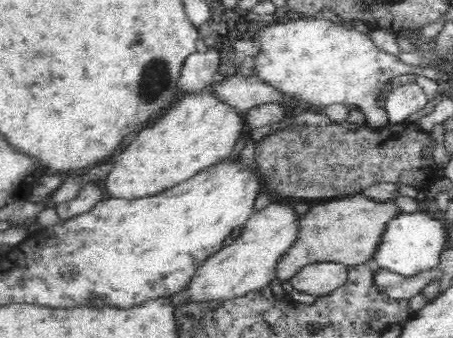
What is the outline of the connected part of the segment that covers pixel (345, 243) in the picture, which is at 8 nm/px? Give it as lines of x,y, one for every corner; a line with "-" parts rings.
362,193
341,200
317,202
311,204
305,216
300,219
300,232
293,248
276,267
276,278
289,281
303,266
316,262
337,262
348,267
371,265
381,236
393,218
399,214
395,202
379,202

